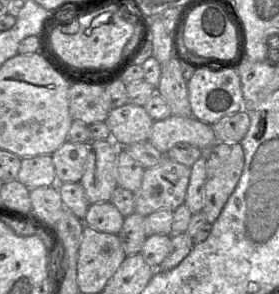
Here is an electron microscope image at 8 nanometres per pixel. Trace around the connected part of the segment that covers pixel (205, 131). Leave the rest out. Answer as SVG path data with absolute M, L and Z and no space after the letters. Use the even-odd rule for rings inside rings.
M175 115L154 121L149 141L163 154L167 154L178 143L187 143L201 150L209 150L218 142L212 125L193 116Z

